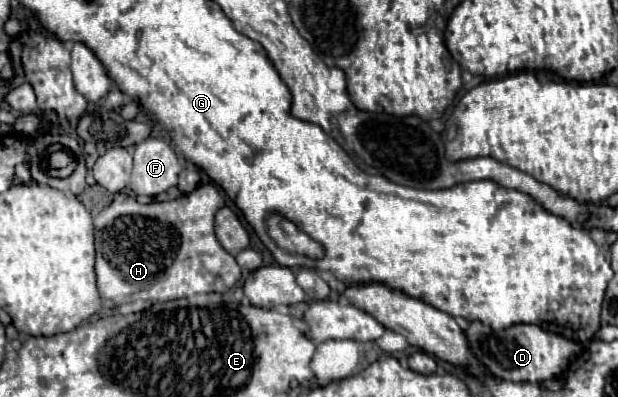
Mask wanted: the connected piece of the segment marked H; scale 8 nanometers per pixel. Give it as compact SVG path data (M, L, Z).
M200 185L188 195L166 203L138 203L136 197L118 193L114 201L94 217L96 229L96 277L102 299L128 303L132 299L180 299L196 293L224 293L236 285L242 271L234 257L222 249L214 235L214 215L224 205L222 195L214 185Z

